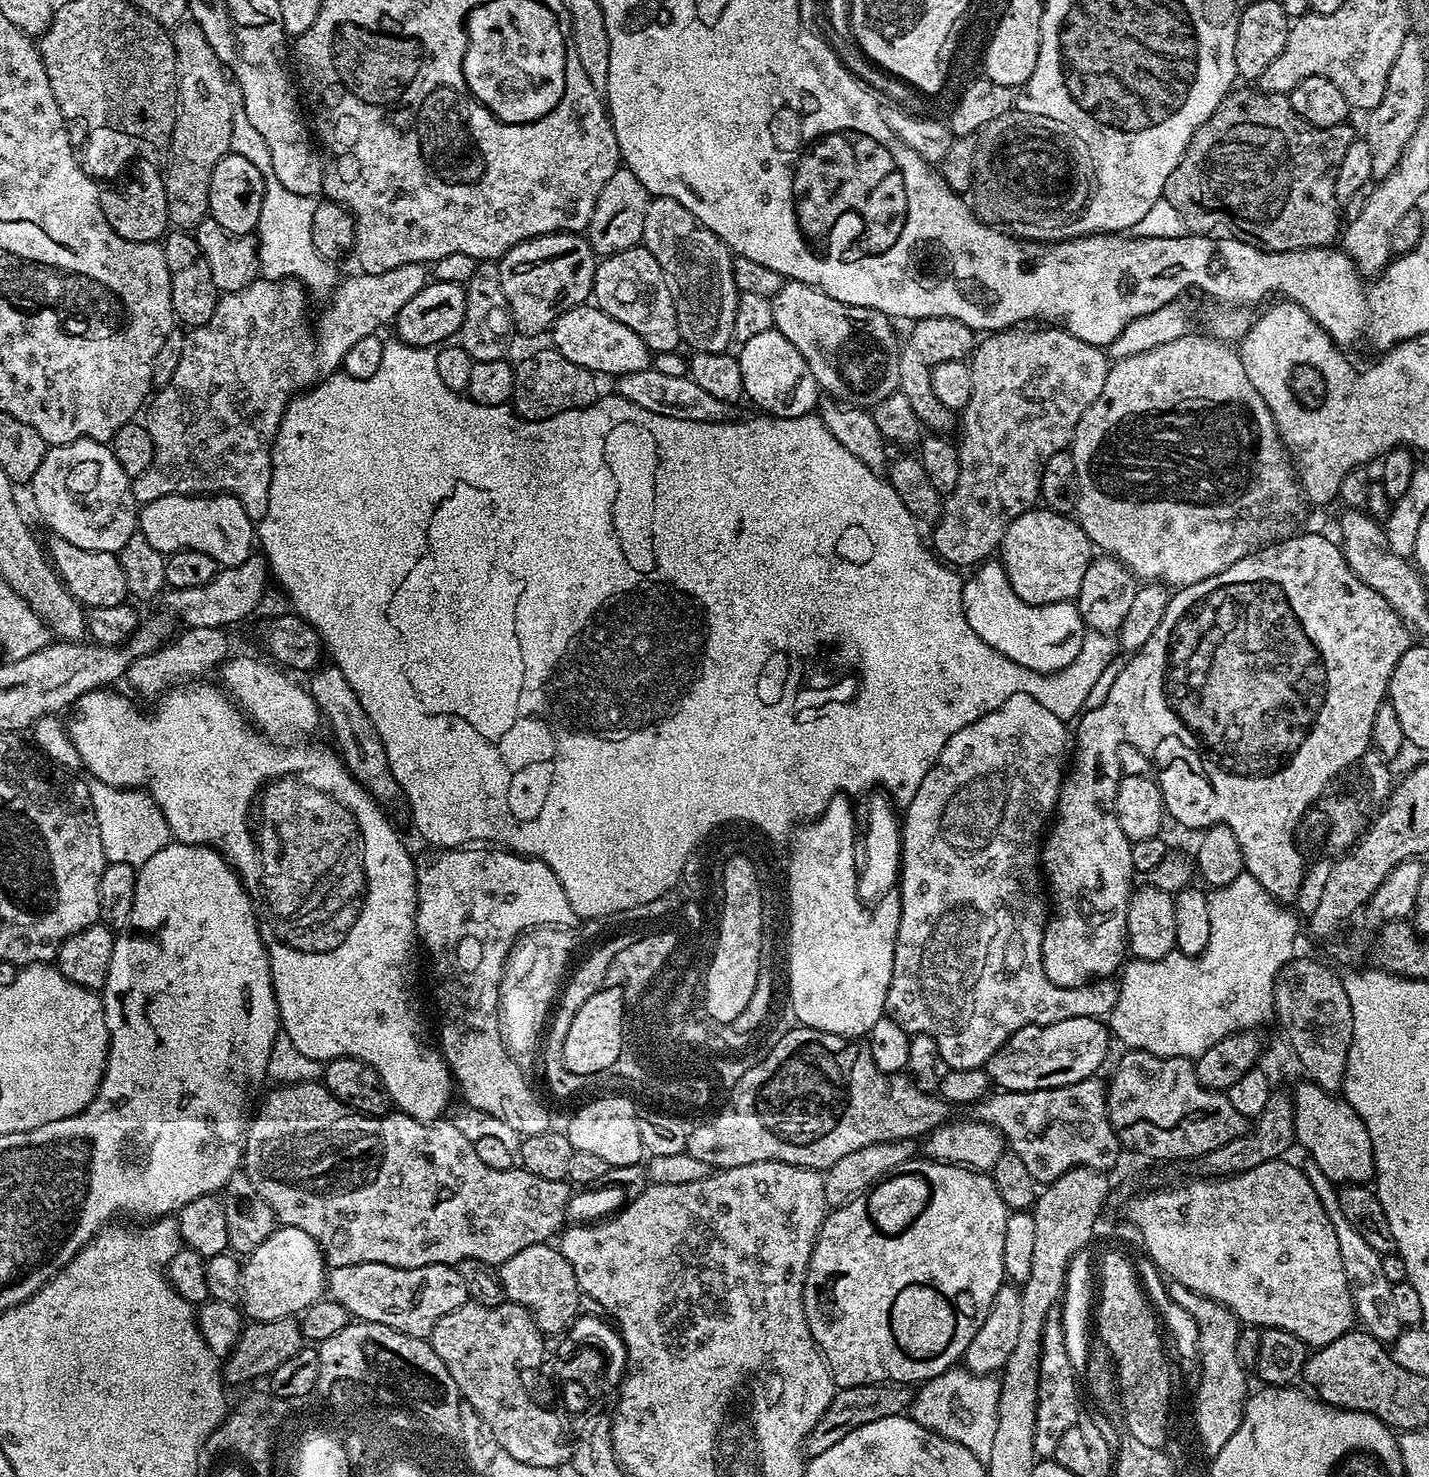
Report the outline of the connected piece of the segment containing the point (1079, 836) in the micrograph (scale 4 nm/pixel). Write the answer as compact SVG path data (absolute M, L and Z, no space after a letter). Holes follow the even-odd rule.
M1058 800L1055 836L1047 849L1050 919L1044 925L1040 955L1042 970L1054 986L1081 988L1121 971L1128 943L1126 914L1134 891L1132 845L1110 806L1100 820L1064 820L1064 804ZM1096 930L1102 930L1102 942L1088 942Z

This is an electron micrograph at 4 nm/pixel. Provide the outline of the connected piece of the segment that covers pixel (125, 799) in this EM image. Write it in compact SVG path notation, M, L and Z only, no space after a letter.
M92 780L88 784L88 797L91 799L91 806L95 812L95 821L98 822L99 838L102 841L104 859L107 863L126 862L138 866L147 859L148 852L144 846L151 849L164 848L169 843L169 830L165 823L165 816L161 808L157 806L151 795L143 789L126 789L111 787L101 780Z

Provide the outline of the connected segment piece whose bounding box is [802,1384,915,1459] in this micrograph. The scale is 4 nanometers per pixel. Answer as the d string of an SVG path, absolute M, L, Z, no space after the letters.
M863 1384L839 1389L832 1396L830 1406L827 1407L822 1418L815 1424L815 1429L804 1438L803 1455L807 1459L812 1459L830 1450L831 1446L840 1442L854 1429L881 1418L903 1415L911 1407L914 1397L915 1393L909 1385Z

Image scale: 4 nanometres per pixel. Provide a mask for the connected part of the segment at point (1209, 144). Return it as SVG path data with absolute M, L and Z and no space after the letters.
M1244 86L1241 92L1239 90L1229 92L1223 102L1214 110L1214 114L1210 114L1210 118L1206 118L1206 122L1202 122L1202 126L1198 126L1198 130L1190 138L1190 142L1178 162L1178 166L1174 166L1174 170L1166 178L1163 199L1168 200L1170 206L1174 206L1174 210L1178 210L1185 229L1193 236L1209 236L1215 240L1234 238L1238 242L1246 242L1255 248L1263 248L1266 252L1293 252L1299 248L1329 247L1335 241L1332 240L1335 236L1337 239L1342 228L1342 220L1340 224L1339 218L1336 217L1336 203L1338 203L1336 179L1338 178L1338 166L1342 166L1342 158L1346 155L1346 150L1350 150L1354 139L1353 125L1346 123L1329 128L1316 128L1286 110L1288 108L1287 95L1263 90L1251 92L1248 88L1251 87Z

